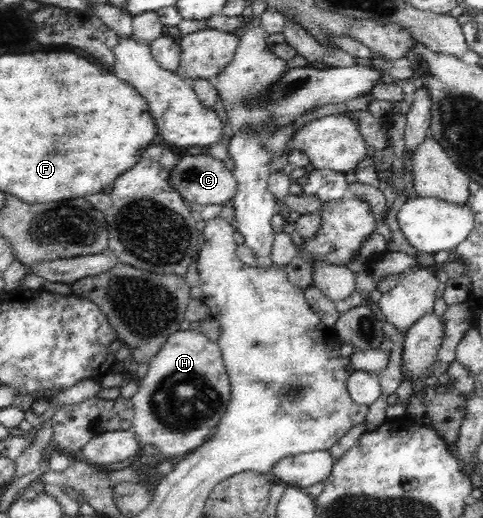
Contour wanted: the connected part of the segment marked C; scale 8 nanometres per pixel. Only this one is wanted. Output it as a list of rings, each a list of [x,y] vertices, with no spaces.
[[[181,154],[170,177],[170,187],[178,191],[187,204],[196,204],[198,207],[226,204],[239,190],[239,182],[234,172],[228,170],[222,160],[213,158],[209,154],[208,156],[206,154],[198,154],[198,156]]]

